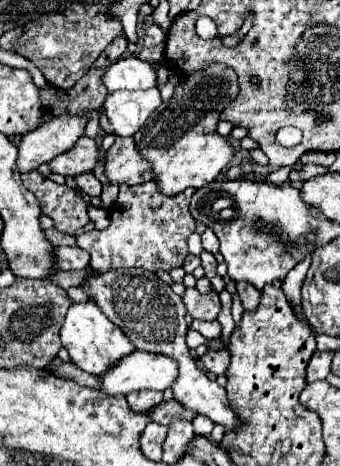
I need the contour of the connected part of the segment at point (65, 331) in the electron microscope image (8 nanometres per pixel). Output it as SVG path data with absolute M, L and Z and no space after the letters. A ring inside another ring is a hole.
M93 300L75 302L69 308L69 312L65 316L65 322L61 326L61 344L63 344L63 348L67 348L73 364L77 364L81 370L85 370L89 374L95 374L95 376L103 374L121 356L125 356L125 354L135 350L133 344L121 332L121 328L115 326L103 314L103 310L99 310L99 306Z

